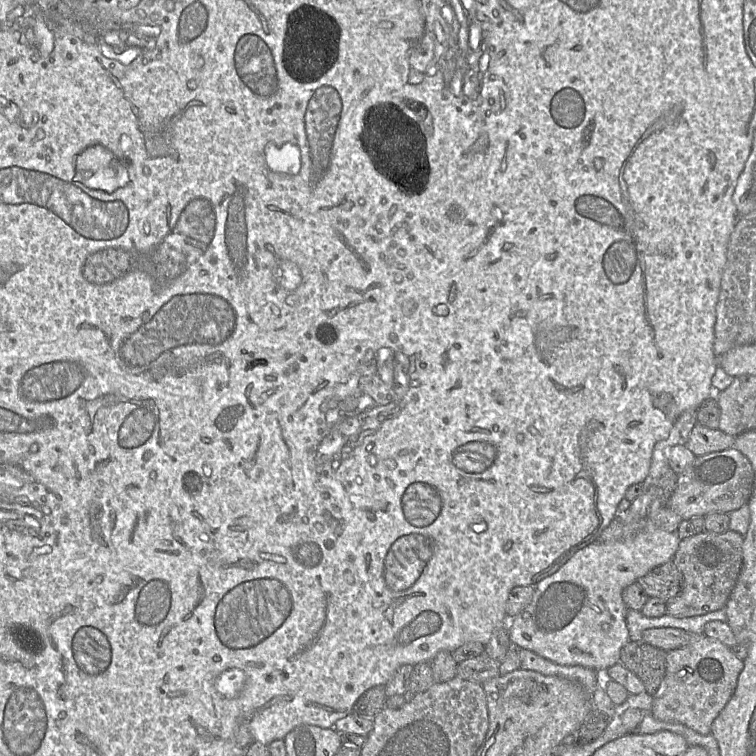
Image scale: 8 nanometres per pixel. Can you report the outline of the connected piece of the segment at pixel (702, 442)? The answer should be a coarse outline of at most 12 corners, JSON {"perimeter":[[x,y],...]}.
{"perimeter":[[696,423],[686,447],[696,457],[734,447],[735,437]]}

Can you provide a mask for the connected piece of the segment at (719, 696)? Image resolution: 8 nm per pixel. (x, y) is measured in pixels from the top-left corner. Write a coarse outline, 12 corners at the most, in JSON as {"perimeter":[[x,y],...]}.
{"perimeter":[[706,635],[666,656],[651,714],[701,735],[744,660]]}

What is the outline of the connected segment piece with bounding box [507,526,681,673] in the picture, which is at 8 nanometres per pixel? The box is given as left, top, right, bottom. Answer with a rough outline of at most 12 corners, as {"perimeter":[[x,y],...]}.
{"perimeter":[[655,526],[599,539],[534,586],[510,641],[603,673],[630,642],[622,592],[673,558]]}

